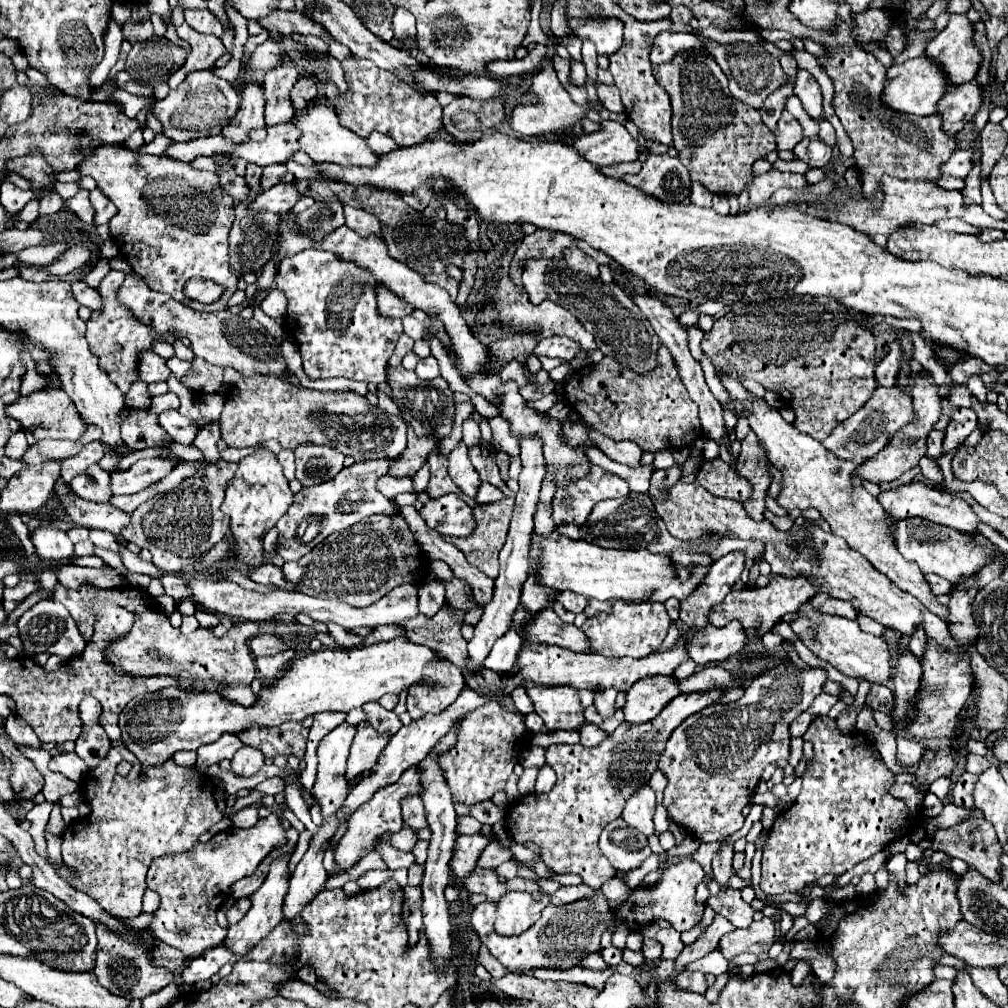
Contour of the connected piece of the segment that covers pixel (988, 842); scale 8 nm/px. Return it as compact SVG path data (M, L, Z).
M968 819L968 821L962 821L958 825L950 827L950 829L936 829L932 849L942 851L950 857L962 859L972 867L978 867L978 871L982 875L986 875L988 879L998 879L998 867L1000 867L998 857L1002 853L1002 847L996 839L994 827L990 823L986 823L986 819Z

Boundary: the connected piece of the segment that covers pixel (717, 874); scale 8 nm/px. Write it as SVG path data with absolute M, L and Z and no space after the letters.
M722 843L714 855L714 861L712 861L714 881L718 881L722 887L732 877L732 855L734 855L734 847L728 843Z

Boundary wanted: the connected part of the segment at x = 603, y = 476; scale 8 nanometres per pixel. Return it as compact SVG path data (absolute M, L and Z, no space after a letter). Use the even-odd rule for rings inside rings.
M592 465L590 471L580 477L580 479L572 479L570 485L562 487L562 489L556 489L554 493L554 499L552 499L552 519L554 519L554 525L560 527L560 525L568 525L568 523L574 523L574 525L584 525L588 515L592 513L594 505L598 501L604 501L604 499L616 499L616 497L626 497L630 493L628 489L628 483L614 475L614 473L608 473L606 469L602 467L596 467Z

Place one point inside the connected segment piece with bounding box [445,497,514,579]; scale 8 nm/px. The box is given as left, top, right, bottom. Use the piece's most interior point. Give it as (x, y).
(481, 547)

